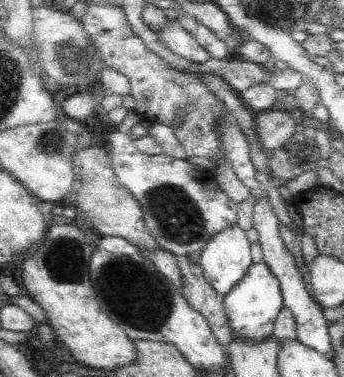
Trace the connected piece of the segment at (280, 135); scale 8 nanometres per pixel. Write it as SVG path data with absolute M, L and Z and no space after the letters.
M267 110L253 115L257 139L264 148L277 150L291 145L296 123L287 111Z

